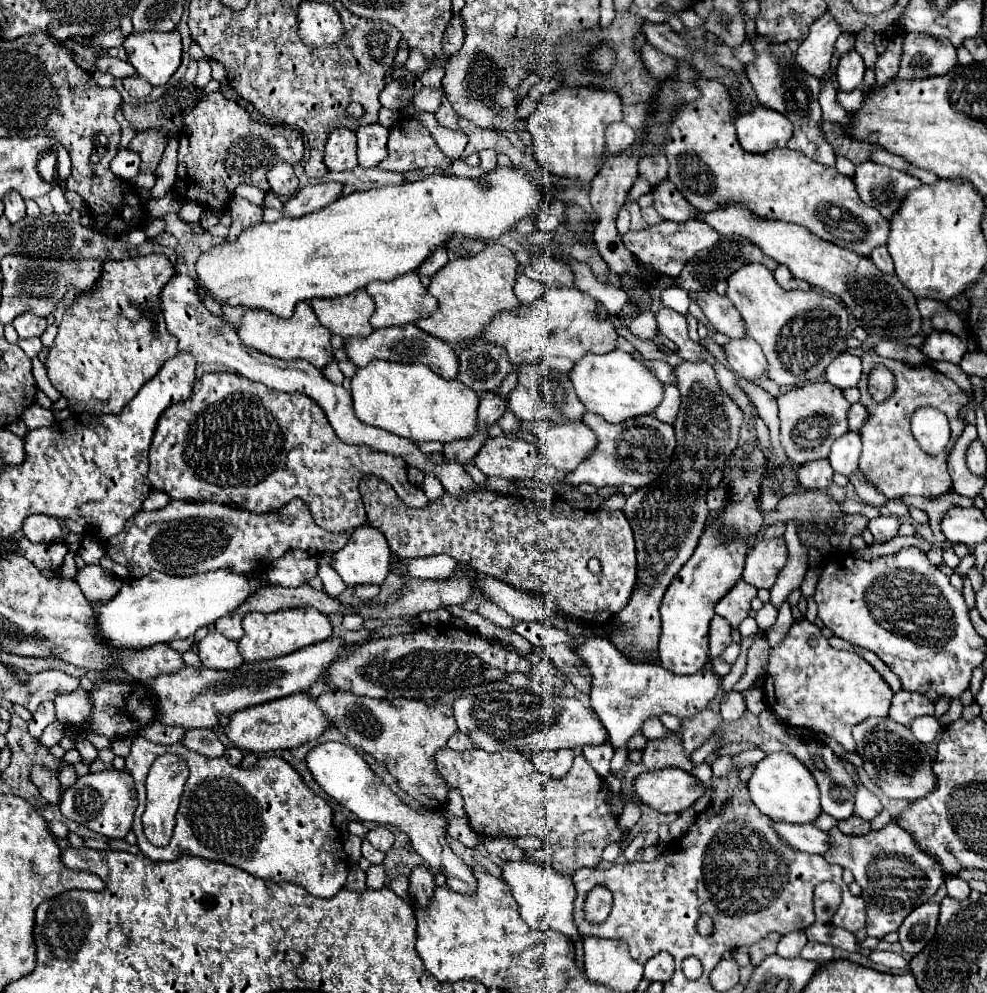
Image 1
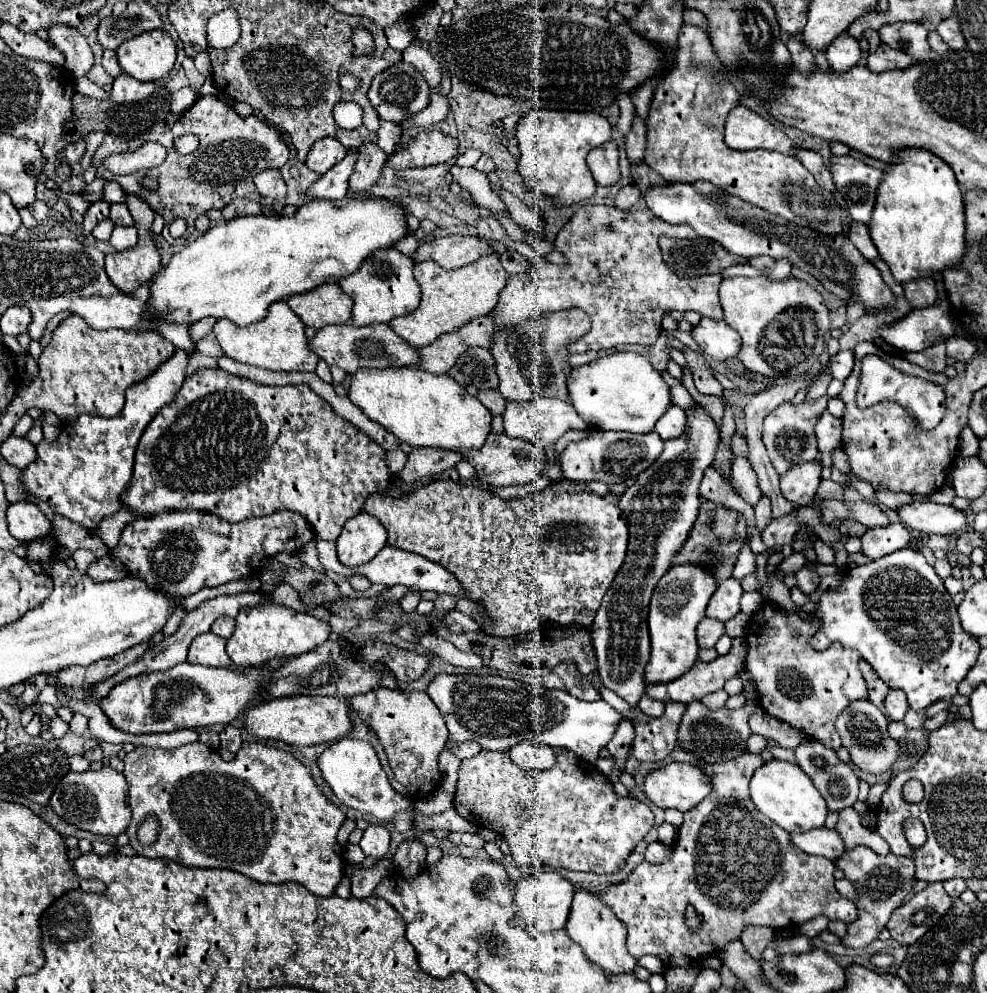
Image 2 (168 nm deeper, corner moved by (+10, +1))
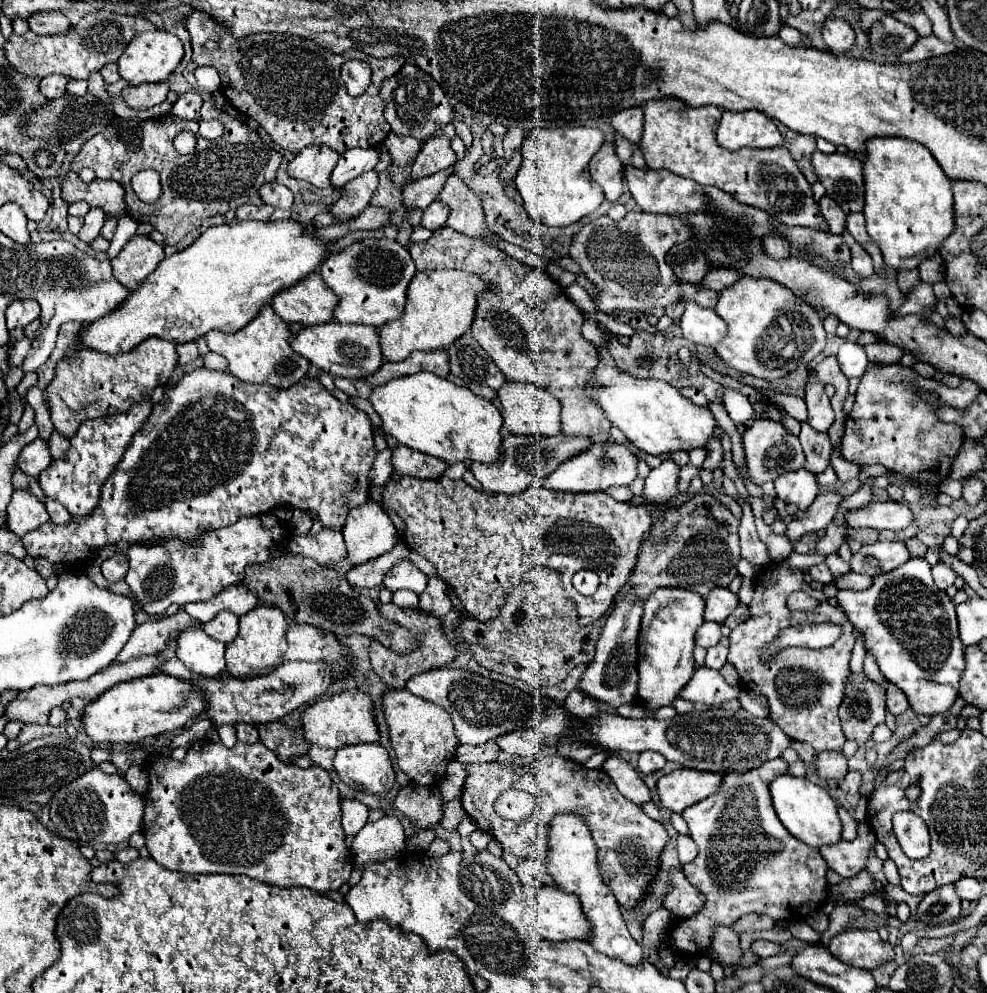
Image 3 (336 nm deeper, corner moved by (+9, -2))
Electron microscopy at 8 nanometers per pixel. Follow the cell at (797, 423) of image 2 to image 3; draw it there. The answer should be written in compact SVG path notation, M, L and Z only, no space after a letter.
M761 419L755 421L743 433L743 449L745 449L747 479L755 485L761 485L765 481L775 481L783 473L791 473L791 471L801 469L805 463L799 437L787 433L779 421L761 421Z

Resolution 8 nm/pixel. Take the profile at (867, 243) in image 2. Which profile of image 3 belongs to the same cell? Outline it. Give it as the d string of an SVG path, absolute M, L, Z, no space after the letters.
M851 213L851 215L847 215L847 229L855 237L857 243L865 243L869 239L867 229L865 229L865 217L863 217L863 213Z

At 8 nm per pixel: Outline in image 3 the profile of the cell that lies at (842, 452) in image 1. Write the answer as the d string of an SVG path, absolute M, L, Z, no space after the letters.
M809 371L809 377L807 377L805 403L809 411L809 425L817 431L827 431L833 425L835 413L825 393L825 385L813 377L813 371Z

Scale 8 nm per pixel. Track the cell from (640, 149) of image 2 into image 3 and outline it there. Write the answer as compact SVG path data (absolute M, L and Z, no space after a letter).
M641 107L623 109L611 117L611 125L615 131L619 131L629 141L639 143L641 133L643 133L643 109Z

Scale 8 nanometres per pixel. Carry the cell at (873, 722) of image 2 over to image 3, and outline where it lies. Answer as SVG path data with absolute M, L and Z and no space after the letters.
M851 673L845 683L845 697L839 707L839 719L847 739L855 739L859 747L865 747L871 741L871 733L879 723L885 723L885 691L887 683L875 683L865 673Z

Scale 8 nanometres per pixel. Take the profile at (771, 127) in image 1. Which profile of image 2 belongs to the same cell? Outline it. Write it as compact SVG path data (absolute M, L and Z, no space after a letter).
M742 104L736 106L726 120L724 142L734 150L766 148L782 154L792 154L794 146L794 142L782 130Z

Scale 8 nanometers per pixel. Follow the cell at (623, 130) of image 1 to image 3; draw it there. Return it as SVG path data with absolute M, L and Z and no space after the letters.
M605 143L601 151L591 159L589 173L601 185L607 201L617 201L623 195L623 175L621 161L615 155L613 143Z

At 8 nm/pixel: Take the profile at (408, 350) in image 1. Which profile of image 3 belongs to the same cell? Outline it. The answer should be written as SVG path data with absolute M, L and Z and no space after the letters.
M337 321L307 325L299 333L289 337L289 345L293 347L295 353L305 357L317 369L327 371L331 377L361 379L367 377L369 373L375 373L383 363L377 329L369 325L345 325Z

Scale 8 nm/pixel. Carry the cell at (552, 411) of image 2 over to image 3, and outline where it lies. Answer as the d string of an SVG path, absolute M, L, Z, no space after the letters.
M505 381L503 387L497 391L499 401L503 405L503 431L511 435L557 435L561 431L561 419L559 419L559 401L539 385L529 383L515 383Z

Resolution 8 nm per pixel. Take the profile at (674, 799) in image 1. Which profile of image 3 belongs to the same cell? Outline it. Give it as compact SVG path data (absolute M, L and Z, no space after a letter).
M677 769L659 779L657 793L661 797L663 807L671 809L673 813L683 813L687 807L717 793L721 781L723 781L721 773Z

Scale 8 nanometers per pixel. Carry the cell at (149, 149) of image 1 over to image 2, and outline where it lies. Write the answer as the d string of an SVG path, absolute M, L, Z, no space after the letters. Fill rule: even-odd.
M200 96L192 108L188 108L178 120L176 124L168 130L164 124L156 126L156 132L152 134L144 134L142 138L128 138L122 134L106 134L104 144L96 150L94 154L94 166L98 168L98 176L106 178L106 180L116 180L128 194L138 194L142 198L146 198L152 206L154 212L162 214L162 218L166 220L162 236L168 244L176 246L182 240L180 238L172 238L168 228L172 224L174 218L184 218L188 224L188 230L184 234L190 236L194 230L194 220L208 212L208 210L222 210L230 200L234 198L250 198L250 200L260 200L260 194L252 182L252 178L266 170L266 168L282 168L290 158L290 150L288 144L282 136L280 130L276 130L274 126L266 124L262 118L250 114L246 118L238 116L234 112L232 106L224 104L222 100L218 100L216 96ZM182 134L194 134L200 140L200 146L192 152L192 154L178 154L172 140L180 138ZM144 142L160 142L168 148L168 156L166 162L162 162L156 168L150 170L142 170L142 172L134 172L128 176L114 176L110 170L106 170L104 166L104 158L112 156L112 154L124 154L124 152L134 152L138 146L142 146ZM146 178L156 178L158 180L158 188L156 190L146 190L142 184Z

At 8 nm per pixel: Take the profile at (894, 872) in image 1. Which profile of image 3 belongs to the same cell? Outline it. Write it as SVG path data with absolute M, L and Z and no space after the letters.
M847 929L833 937L831 953L843 963L863 969L877 969L895 957L893 945L883 941L877 931L869 929Z

